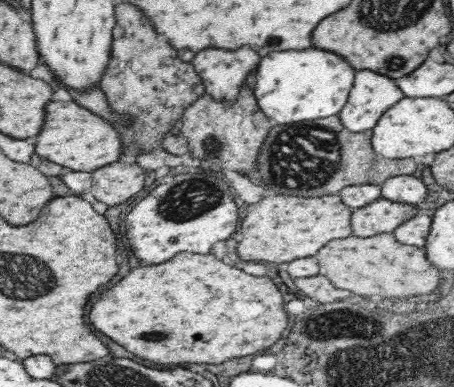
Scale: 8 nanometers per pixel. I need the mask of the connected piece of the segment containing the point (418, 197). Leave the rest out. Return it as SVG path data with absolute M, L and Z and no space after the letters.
M418 174L389 177L380 187L381 196L394 203L417 206L427 198L427 187Z

